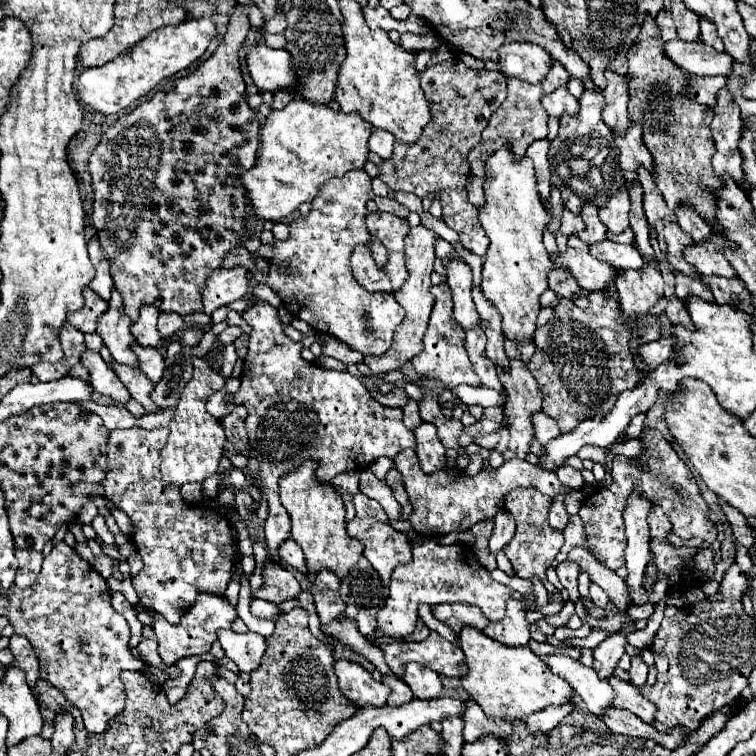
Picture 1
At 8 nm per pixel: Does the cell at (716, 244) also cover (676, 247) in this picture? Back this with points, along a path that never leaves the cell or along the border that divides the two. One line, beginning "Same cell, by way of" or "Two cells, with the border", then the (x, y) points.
Two cells, with the border (694, 243), (692, 243), (692, 246), (685, 248), (684, 257), (685, 260), (692, 267), (695, 267), (702, 274), (702, 276)

